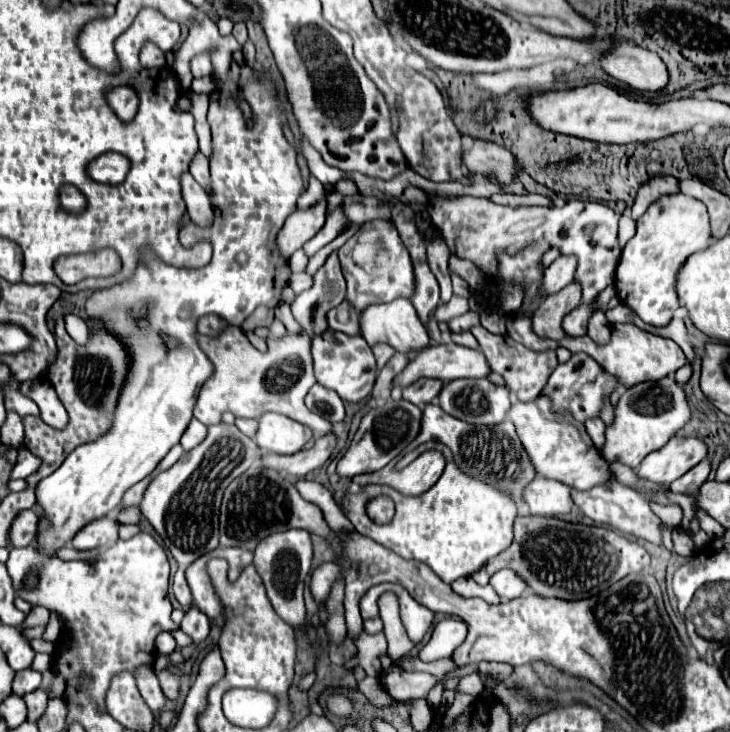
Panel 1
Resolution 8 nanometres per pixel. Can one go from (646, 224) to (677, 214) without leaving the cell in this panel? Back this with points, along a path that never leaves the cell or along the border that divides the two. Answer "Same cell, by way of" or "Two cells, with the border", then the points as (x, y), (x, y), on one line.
Same cell, by way of (661, 222)

